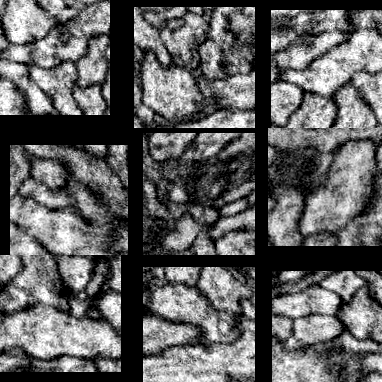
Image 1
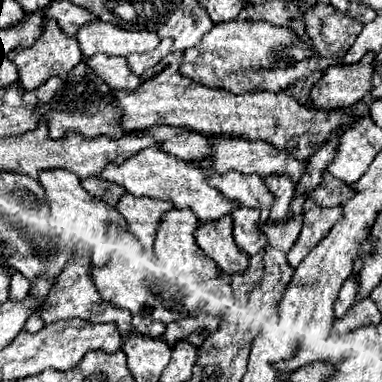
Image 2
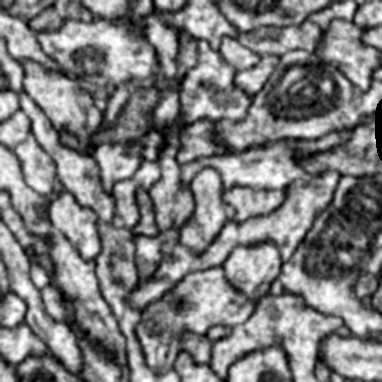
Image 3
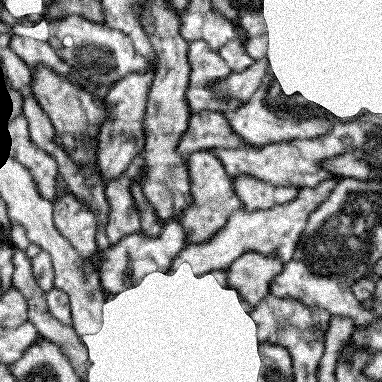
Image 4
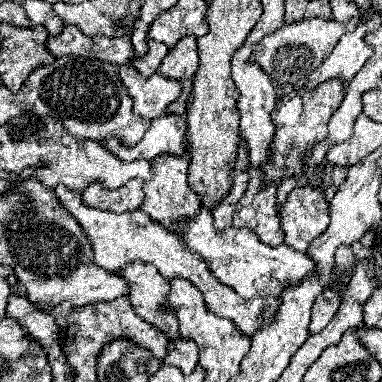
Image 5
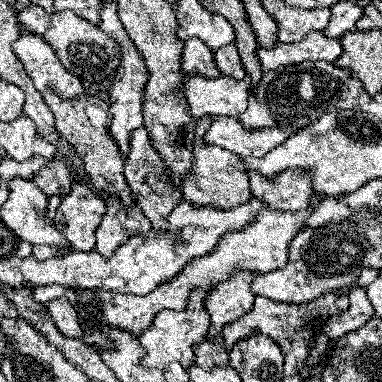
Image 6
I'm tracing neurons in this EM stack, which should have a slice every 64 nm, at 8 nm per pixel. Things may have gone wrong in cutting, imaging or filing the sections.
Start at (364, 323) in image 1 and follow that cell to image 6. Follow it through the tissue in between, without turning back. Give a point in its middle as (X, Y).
(368, 54)

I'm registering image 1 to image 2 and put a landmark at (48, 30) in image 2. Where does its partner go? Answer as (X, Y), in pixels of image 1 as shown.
(370, 296)

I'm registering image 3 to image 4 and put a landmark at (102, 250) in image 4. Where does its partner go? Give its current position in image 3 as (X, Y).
(104, 245)

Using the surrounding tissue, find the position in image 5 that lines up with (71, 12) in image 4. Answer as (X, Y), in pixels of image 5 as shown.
(316, 15)

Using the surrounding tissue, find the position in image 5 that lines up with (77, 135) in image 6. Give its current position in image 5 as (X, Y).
(305, 135)

